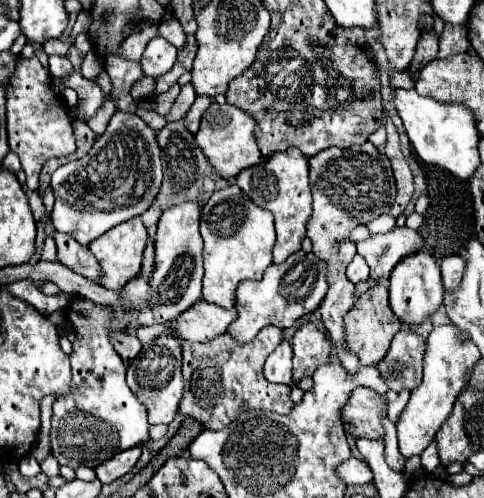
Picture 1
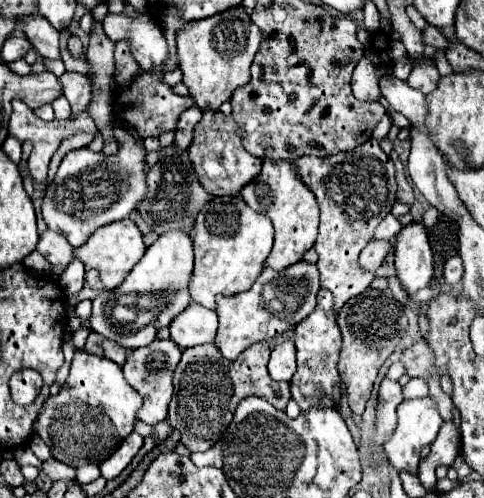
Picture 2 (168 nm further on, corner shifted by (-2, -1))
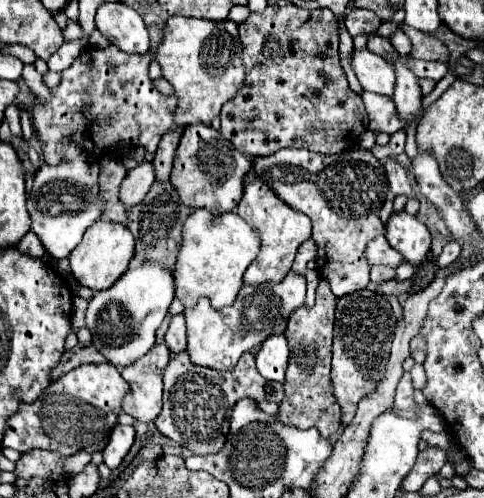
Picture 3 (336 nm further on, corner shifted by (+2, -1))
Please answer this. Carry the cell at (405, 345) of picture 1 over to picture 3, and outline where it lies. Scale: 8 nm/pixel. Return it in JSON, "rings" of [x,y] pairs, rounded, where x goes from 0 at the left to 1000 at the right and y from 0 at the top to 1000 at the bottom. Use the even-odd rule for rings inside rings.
{"rings":[[[857,675],[849,683],[849,719],[862,727],[862,731],[874,731],[878,727],[878,687],[870,675]]]}

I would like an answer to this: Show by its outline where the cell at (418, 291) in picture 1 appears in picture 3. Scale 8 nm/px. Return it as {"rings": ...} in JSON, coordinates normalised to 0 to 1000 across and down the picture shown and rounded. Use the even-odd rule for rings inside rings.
{"rings":[[[829,422],[808,430],[795,458],[800,486],[837,518],[837,526],[866,534],[890,498],[890,470],[882,454]]]}

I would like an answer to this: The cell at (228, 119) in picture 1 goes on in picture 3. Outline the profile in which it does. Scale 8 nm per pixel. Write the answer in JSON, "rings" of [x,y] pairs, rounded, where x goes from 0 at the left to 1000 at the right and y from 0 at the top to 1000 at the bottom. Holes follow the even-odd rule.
{"rings":[[[424,249],[382,253],[370,293],[357,317],[353,369],[370,386],[370,402],[382,414],[428,418],[440,430],[486,422],[502,394],[502,353],[514,345],[519,325],[477,293],[448,261]]]}

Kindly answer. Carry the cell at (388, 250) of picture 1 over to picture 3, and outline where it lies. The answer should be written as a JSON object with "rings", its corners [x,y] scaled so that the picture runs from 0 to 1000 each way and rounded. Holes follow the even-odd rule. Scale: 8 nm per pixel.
{"rings":[[[771,534],[767,538],[767,566],[771,570],[812,562],[812,558],[816,558],[816,538],[804,538],[804,534]]]}

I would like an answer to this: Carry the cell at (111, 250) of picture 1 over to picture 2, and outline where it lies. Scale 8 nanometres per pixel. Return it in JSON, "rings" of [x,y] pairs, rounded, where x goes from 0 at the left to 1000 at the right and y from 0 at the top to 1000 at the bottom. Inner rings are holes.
{"rings":[[[246,442],[233,450],[221,450],[213,458],[205,458],[184,482],[180,490],[155,498],[155,514],[176,530],[176,574],[171,582],[163,582],[155,594],[138,598],[143,622],[155,618],[167,602],[184,598],[192,602],[196,594],[205,594],[213,582],[238,582],[242,574],[254,570],[254,562],[262,558],[262,550],[271,546],[271,538],[295,518],[304,494],[295,486],[295,470],[287,466],[283,450],[275,442]]]}

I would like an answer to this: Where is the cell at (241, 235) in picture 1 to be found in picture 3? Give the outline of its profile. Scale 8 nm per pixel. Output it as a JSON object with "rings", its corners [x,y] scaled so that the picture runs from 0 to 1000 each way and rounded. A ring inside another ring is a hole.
{"rings":[[[419,418],[399,422],[399,430],[378,450],[374,498],[357,542],[362,598],[370,598],[386,618],[403,614],[411,594],[428,594],[444,618],[481,610],[494,578],[502,574],[498,558],[531,510],[535,474],[494,430],[465,426],[440,434]]]}

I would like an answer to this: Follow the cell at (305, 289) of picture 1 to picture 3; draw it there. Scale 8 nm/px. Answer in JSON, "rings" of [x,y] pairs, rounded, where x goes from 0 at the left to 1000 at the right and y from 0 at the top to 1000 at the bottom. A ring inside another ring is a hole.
{"rings":[[[597,546],[585,566],[539,570],[539,574],[502,574],[490,590],[490,602],[457,622],[436,618],[428,598],[411,598],[399,618],[382,618],[386,651],[386,699],[395,727],[407,735],[428,735],[452,747],[481,743],[502,707],[535,695],[548,679],[581,671],[593,655],[597,631],[626,614],[630,606],[630,554]]]}

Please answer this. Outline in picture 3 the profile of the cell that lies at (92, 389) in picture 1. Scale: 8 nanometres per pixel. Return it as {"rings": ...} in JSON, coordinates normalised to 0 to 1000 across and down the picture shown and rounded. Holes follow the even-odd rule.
{"rings":[[[171,731],[163,739],[151,739],[147,747],[110,763],[105,775],[97,775],[97,783],[89,783],[89,791],[68,811],[39,815],[39,827],[31,827],[14,843],[14,863],[6,867],[2,892],[35,908],[89,900],[89,904],[126,908],[130,916],[147,916],[167,900],[176,900],[184,912],[213,904],[221,896],[233,855],[242,851],[242,831],[250,823],[250,807],[262,787],[267,787],[262,767],[250,759],[246,743],[233,731]]]}

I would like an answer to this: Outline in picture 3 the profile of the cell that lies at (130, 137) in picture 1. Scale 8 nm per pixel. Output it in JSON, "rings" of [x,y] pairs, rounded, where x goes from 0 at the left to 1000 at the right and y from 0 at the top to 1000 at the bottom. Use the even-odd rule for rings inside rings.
{"rings":[[[138,293],[143,321],[122,333],[89,329],[76,337],[68,378],[56,398],[56,422],[64,434],[64,466],[81,474],[89,498],[110,518],[138,518],[143,506],[167,486],[176,462],[209,438],[209,406],[200,402],[205,329],[155,293]]]}

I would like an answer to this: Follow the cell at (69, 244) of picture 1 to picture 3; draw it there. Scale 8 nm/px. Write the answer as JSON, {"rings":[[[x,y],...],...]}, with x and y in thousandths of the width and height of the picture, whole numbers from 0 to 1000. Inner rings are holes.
{"rings":[[[56,466],[48,474],[48,482],[39,482],[39,490],[31,494],[43,510],[56,510],[56,514],[68,514],[68,518],[89,518],[93,514],[93,498],[89,490],[81,486],[81,478],[68,470],[68,466]]]}

